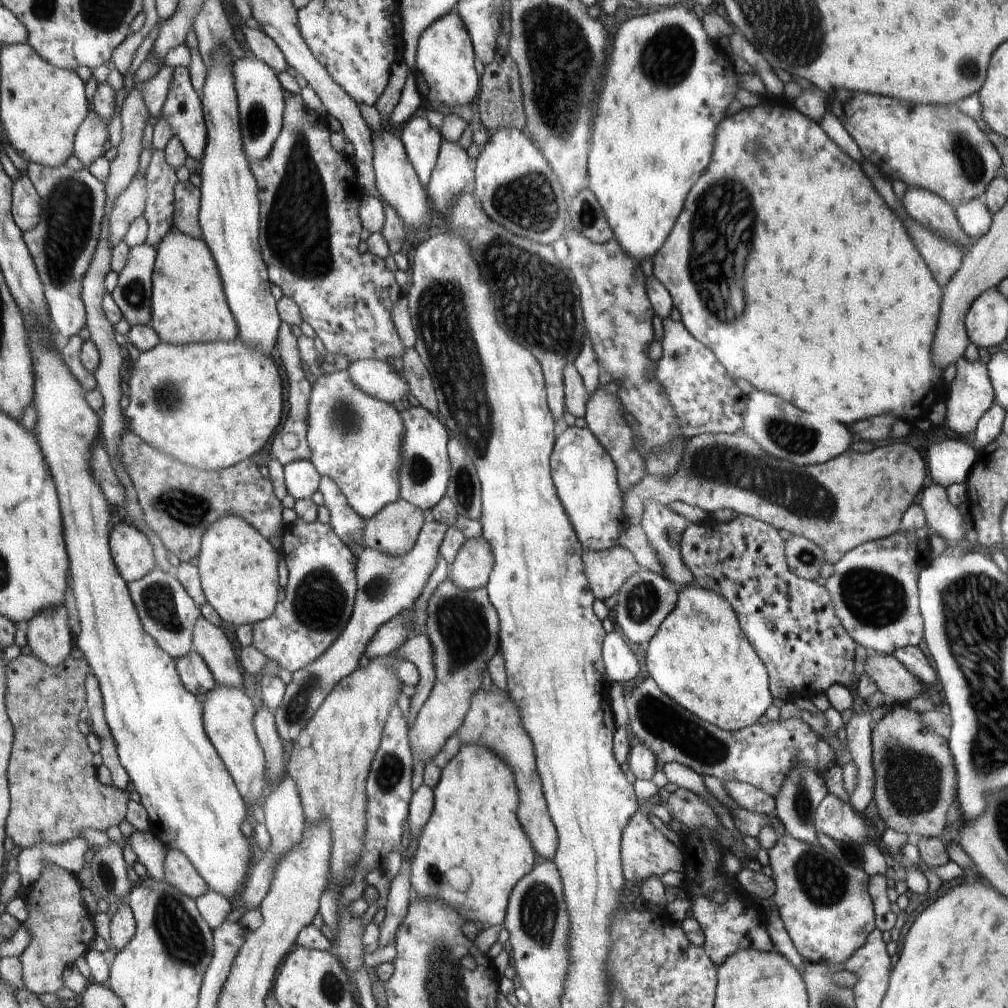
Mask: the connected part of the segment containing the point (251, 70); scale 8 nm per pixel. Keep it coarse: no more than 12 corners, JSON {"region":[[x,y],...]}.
{"region":[[234,62],[244,154],[264,160],[283,131],[278,74]]}

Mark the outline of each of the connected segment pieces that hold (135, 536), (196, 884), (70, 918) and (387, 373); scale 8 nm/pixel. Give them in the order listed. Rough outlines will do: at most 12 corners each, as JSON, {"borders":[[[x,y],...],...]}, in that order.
{"borders":[[[116,524],[111,555],[126,583],[154,568],[155,548],[131,524]],[[166,852],[164,881],[188,898],[203,897],[208,882],[188,856]],[[46,864],[24,898],[27,991],[64,989],[97,936],[74,873]],[[359,359],[347,368],[368,396],[391,405],[409,398],[398,365]]]}

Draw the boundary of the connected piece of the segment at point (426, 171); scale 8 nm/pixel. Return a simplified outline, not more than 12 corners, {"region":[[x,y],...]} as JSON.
{"region":[[411,116],[398,133],[426,188],[443,138]]}

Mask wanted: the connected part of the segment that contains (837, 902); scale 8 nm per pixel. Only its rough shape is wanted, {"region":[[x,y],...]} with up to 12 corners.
{"region":[[779,836],[773,895],[803,959],[843,966],[874,932],[868,876]]}

